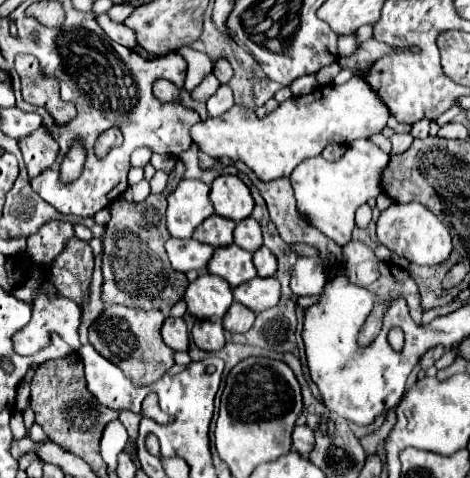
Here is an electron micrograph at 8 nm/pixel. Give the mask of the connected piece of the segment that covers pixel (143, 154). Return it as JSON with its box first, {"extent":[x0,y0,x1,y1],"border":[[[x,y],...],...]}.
{"extent":[131,147,152,168],"border":[[[141,147],[131,155],[131,166],[144,168],[150,162],[152,152],[149,148]]]}

